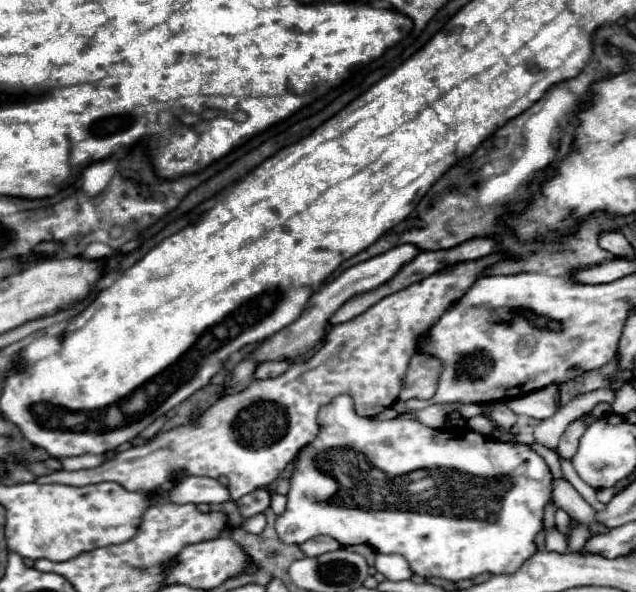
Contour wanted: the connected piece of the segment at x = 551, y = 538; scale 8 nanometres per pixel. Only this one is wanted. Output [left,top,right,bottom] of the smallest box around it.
[545,530,569,554]

